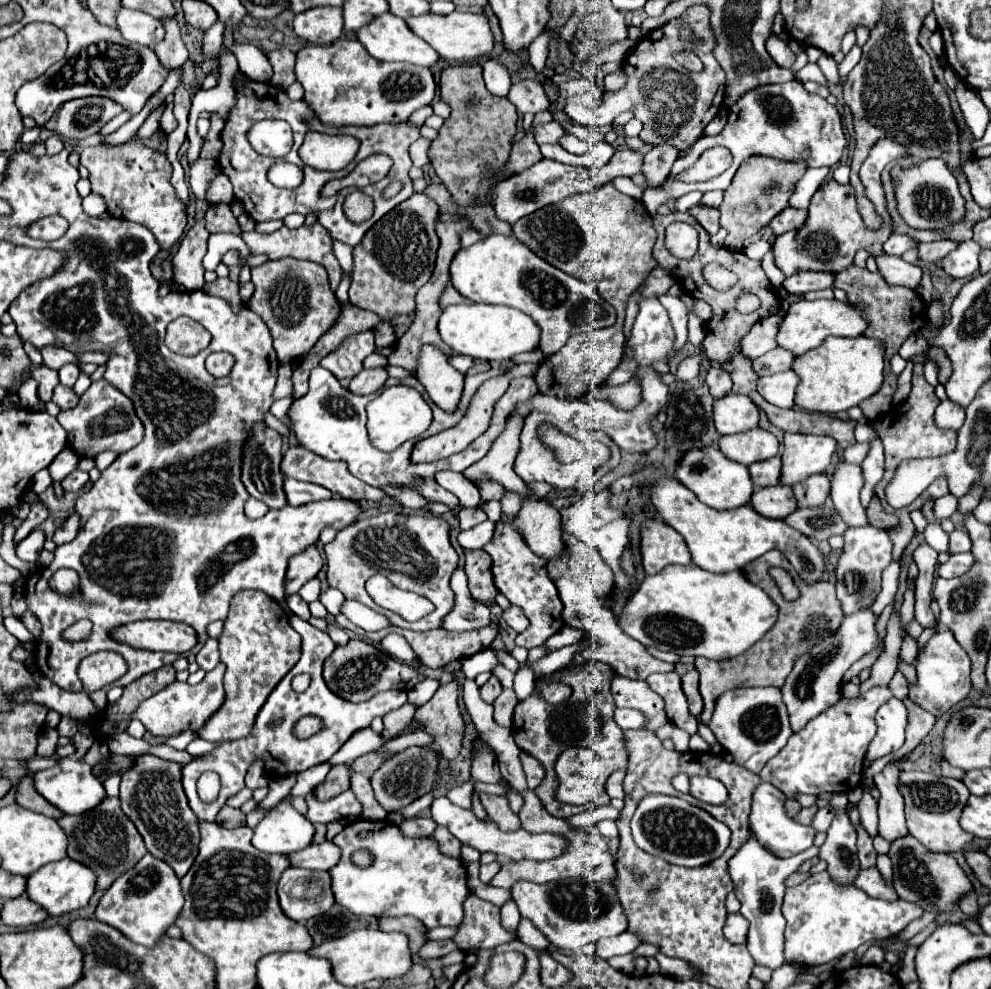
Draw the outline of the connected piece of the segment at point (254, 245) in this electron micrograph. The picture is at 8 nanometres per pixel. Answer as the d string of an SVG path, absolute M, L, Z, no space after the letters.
M319 223L313 225L301 225L297 229L289 229L289 227L281 227L275 233L257 233L257 231L249 231L241 235L243 241L251 247L253 253L261 255L265 253L269 259L279 259L279 257L295 257L295 259L307 259L307 261L315 261L319 265L323 265L327 269L329 281L333 285L333 289L337 289L339 281L341 281L341 265L337 261L337 257L333 255L333 247L331 247L331 237L327 235L327 231L323 231L323 227Z

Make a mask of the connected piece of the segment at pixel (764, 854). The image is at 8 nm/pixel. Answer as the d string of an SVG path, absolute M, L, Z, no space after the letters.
M751 831L743 847L729 859L729 877L735 885L735 895L741 901L741 915L751 923L747 933L747 949L757 965L765 965L769 969L775 969L783 963L783 929L785 929L785 917L781 913L781 903L785 895L785 879L801 867L803 861L815 857L819 853L819 847L811 847L795 857L781 859L771 855L767 849L763 849Z

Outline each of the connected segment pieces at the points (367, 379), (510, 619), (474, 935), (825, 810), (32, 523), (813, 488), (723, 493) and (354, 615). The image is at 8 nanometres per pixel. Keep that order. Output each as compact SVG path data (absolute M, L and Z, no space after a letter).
M383 367L369 369L369 371L361 371L359 375L355 375L355 379L351 381L351 385L347 389L353 391L355 395L369 395L369 393L375 393L377 389L381 389L385 381L387 381L387 373Z
M511 607L511 609L507 609L507 611L503 611L503 619L505 619L505 623L511 627L511 629L515 629L517 633L521 633L521 631L525 631L525 627L529 625L529 619L525 617L525 613L523 613L523 609L519 609L519 607Z
M469 895L463 909L463 923L459 927L459 933L453 937L463 951L477 953L481 949L493 949L495 945L515 939L513 933L501 927L499 907L495 907L493 903Z
M821 807L821 809L815 813L811 825L813 825L817 831L827 831L829 825L831 825L831 819L833 819L833 809L831 809L831 807Z
M37 501L37 503L31 503L31 511L27 515L27 519L23 521L23 525L17 529L15 533L15 541L19 543L21 539L25 539L37 525L41 525L45 519L49 517L49 509L45 507L43 501Z
M817 473L795 483L793 493L799 499L799 507L819 507L829 497L829 487L829 477L825 473Z
M705 447L703 451L689 451L683 461L677 467L677 479L691 489L699 501L713 509L735 509L743 507L749 503L753 485L751 485L751 475L749 469L741 463L735 463L727 459L719 449L715 447Z
M351 599L345 601L343 613L345 613L357 627L361 627L361 629L365 629L365 631L379 631L379 629L391 625L391 621L389 621L385 615L381 615L381 613L369 609L369 607L365 607L365 605L359 603L359 601L351 601Z

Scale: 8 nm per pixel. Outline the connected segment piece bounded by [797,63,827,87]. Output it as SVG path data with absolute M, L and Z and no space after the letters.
M807 63L807 65L797 73L797 79L799 79L801 83L805 83L805 81L817 81L817 83L821 83L821 85L827 87L827 79L825 79L825 75L821 73L821 69L817 67L817 63Z

